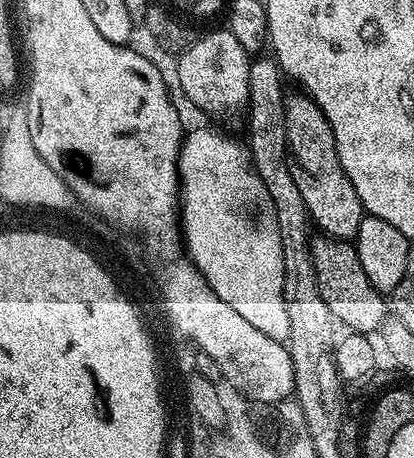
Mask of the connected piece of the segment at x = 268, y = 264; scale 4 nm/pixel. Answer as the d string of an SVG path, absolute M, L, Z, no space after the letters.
M201 126L198 130L193 130L184 135L182 144L181 144L181 160L179 163L179 169L181 172L181 208L179 211L179 225L183 231L183 246L186 250L189 249L189 254L187 253L188 261L192 262L194 266L196 266L198 272L205 277L207 280L207 284L212 290L215 292L215 296L219 296L219 300L227 300L227 304L231 304L231 308L235 308L235 312L239 312L239 316L243 316L243 320L247 320L247 324L251 324L254 328L259 328L259 332L263 332L267 336L271 336L276 340L276 342L285 342L289 336L289 321L287 320L287 304L285 303L285 269L283 268L283 248L281 247L281 237L277 234L276 225L269 224L269 226L260 226L257 222L252 222L251 219L245 215L245 206L253 206L257 201L262 201L265 198L265 185L261 182L260 176L257 175L256 170L253 168L253 160L249 157L248 149L244 145L241 146L236 142L233 138L228 138L225 134L220 134L217 130L212 130L209 126Z

